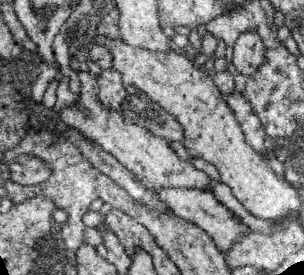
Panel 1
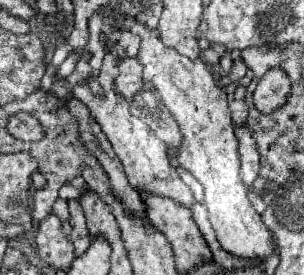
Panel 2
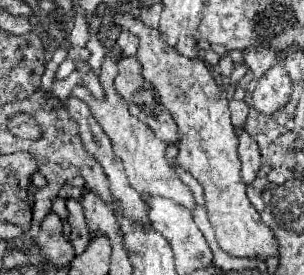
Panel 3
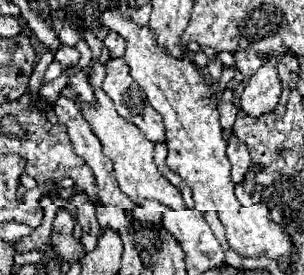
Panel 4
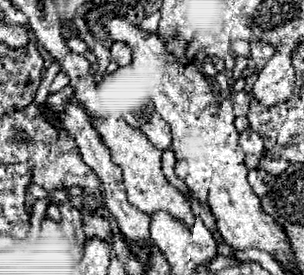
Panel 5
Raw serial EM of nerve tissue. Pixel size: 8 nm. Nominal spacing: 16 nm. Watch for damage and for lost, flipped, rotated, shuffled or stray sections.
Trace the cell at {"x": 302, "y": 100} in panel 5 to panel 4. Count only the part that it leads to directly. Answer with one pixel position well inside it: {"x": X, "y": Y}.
{"x": 276, "y": 141}

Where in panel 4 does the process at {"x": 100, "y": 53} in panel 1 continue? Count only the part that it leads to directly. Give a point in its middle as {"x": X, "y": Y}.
{"x": 113, "y": 43}

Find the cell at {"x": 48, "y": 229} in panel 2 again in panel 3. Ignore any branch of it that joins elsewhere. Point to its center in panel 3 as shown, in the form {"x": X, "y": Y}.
{"x": 55, "y": 249}

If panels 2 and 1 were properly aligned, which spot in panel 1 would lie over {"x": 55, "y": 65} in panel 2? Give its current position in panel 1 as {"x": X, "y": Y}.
{"x": 36, "y": 102}

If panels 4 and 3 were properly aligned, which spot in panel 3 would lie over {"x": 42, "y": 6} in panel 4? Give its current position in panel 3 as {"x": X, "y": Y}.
{"x": 53, "y": 5}

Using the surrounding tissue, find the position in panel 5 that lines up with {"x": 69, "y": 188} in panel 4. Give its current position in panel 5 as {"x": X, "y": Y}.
{"x": 77, "y": 197}

